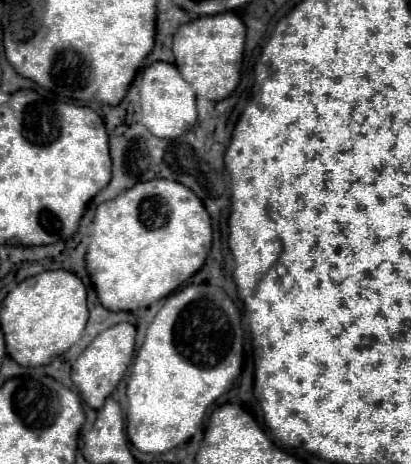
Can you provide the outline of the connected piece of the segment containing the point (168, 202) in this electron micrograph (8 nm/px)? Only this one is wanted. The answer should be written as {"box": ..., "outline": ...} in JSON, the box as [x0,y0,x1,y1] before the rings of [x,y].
{"box":[87,179,211,311],"outline":[[[153,179],[137,183],[115,199],[101,203],[93,217],[93,233],[87,251],[87,271],[101,305],[109,311],[134,311],[167,297],[201,269],[211,249],[211,237],[211,219],[201,199],[177,181]]]}

